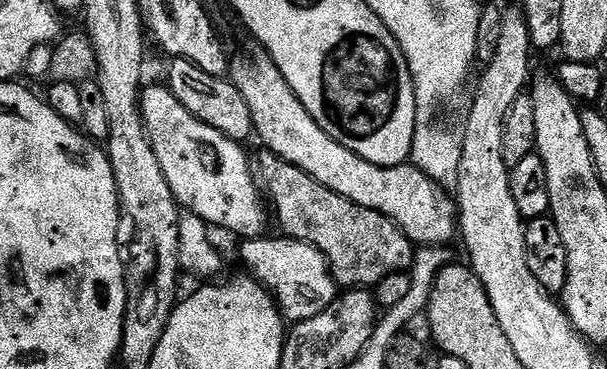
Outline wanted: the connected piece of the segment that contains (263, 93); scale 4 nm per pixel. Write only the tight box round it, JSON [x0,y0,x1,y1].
[231,46,459,245]

